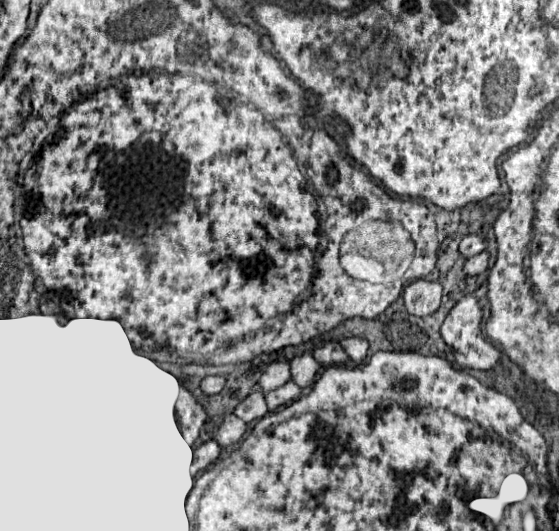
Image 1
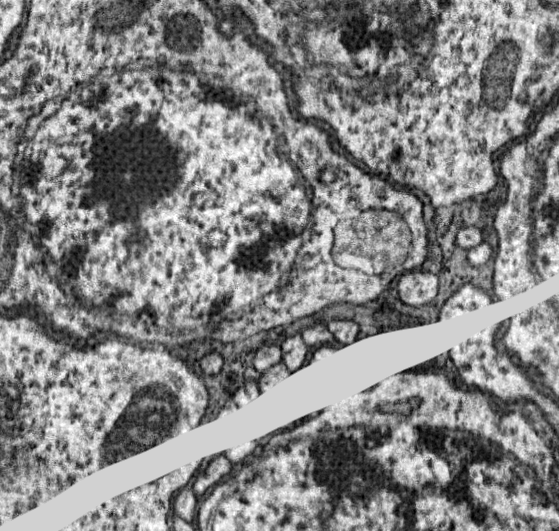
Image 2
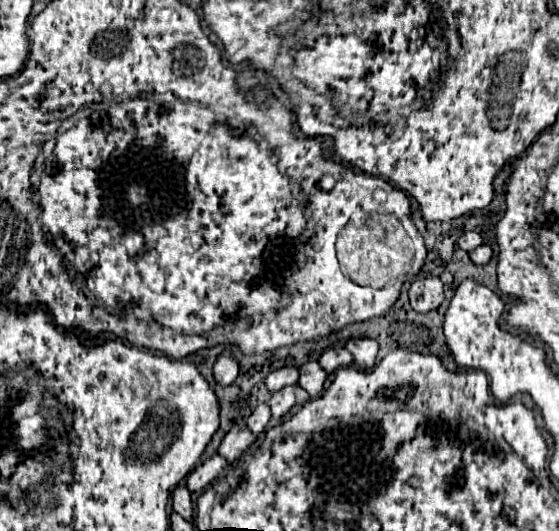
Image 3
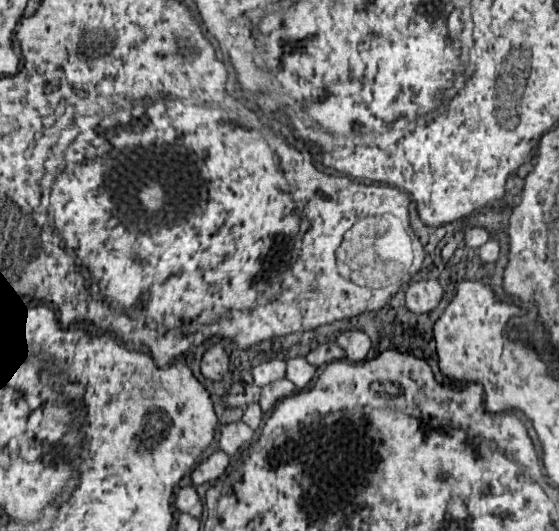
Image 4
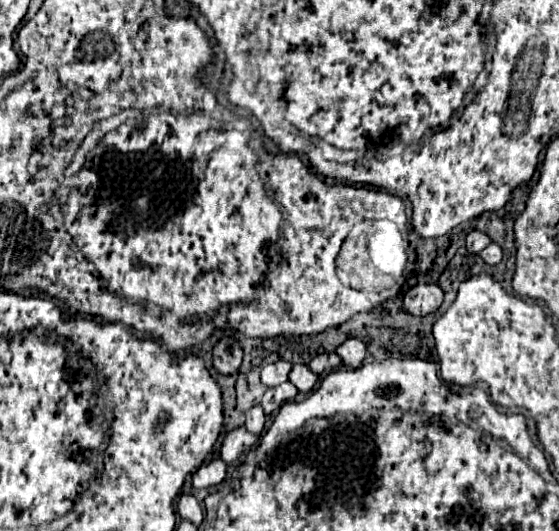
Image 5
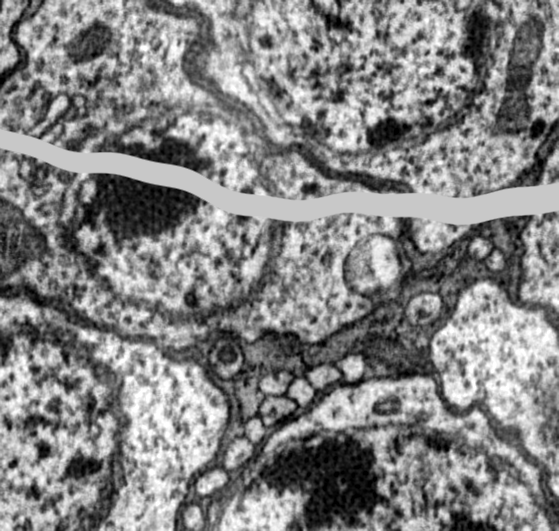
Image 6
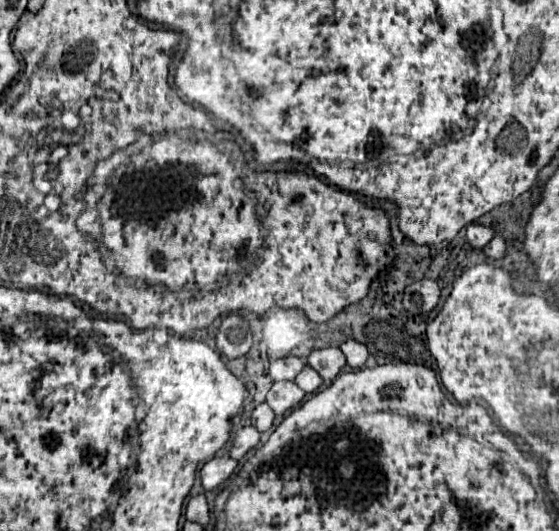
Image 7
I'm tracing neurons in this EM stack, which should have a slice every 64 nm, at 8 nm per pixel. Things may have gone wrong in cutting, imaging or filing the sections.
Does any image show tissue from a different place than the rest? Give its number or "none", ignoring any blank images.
none

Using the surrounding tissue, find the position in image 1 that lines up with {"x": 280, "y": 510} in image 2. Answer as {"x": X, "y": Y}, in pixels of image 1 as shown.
{"x": 272, "y": 492}

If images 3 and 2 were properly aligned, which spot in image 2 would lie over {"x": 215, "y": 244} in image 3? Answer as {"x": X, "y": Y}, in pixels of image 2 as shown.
{"x": 209, "y": 226}

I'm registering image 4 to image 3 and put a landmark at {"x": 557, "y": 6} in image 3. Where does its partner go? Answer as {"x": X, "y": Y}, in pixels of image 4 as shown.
{"x": 558, "y": 9}

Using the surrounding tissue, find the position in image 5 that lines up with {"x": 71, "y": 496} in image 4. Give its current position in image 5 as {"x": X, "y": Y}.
{"x": 80, "y": 488}

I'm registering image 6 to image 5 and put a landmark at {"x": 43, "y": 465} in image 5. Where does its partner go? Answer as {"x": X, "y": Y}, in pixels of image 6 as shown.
{"x": 42, "y": 478}

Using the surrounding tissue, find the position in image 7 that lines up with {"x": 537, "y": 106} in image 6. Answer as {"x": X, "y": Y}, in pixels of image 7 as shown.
{"x": 533, "y": 124}

